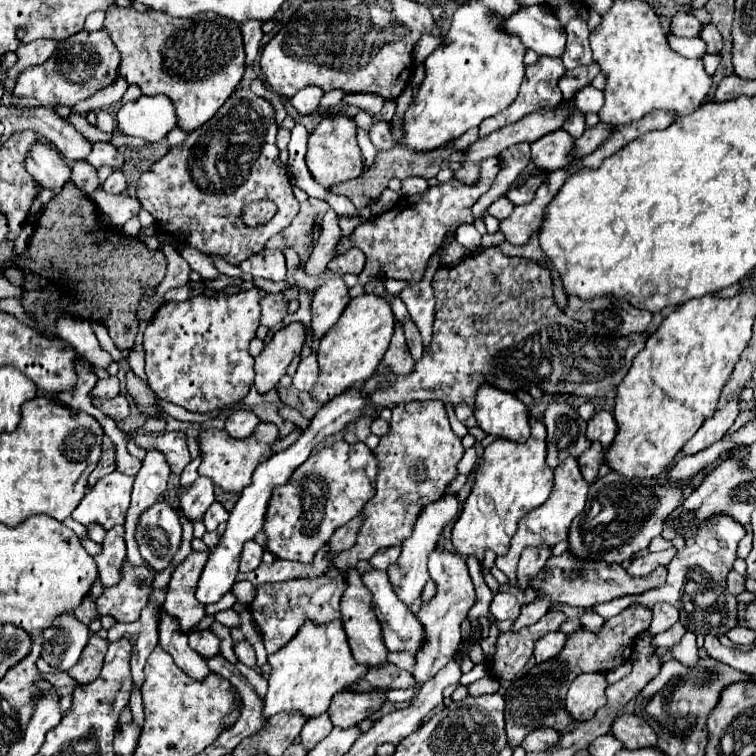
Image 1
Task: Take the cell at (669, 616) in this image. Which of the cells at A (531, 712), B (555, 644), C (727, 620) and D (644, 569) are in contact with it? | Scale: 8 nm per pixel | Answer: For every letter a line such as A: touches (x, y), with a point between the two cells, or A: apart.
A: touches (651, 618)
B: apart
C: touches (672, 606)
D: apart

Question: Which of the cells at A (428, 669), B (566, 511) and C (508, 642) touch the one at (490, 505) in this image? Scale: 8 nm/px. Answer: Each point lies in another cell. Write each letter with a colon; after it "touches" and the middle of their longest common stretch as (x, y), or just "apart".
A: touches (460, 555)
B: touches (528, 511)
C: apart

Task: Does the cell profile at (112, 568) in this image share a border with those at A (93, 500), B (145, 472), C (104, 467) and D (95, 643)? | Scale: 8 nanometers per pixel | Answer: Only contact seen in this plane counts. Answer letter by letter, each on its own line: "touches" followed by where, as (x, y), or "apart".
A: touches (114, 526)
B: touches (124, 541)
C: apart
D: apart

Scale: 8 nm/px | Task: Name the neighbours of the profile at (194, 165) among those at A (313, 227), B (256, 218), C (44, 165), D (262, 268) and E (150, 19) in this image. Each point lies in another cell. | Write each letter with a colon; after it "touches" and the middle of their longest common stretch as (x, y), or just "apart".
A: touches (283, 228)
B: touches (254, 201)
C: apart
D: touches (251, 256)
E: touches (216, 111)

